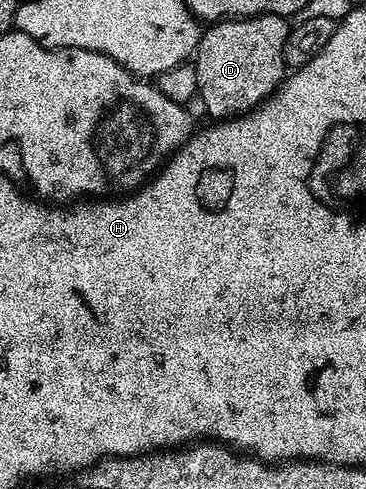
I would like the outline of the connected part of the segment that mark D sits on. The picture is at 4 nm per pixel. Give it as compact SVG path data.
M256 16L212 22L202 31L193 65L197 72L198 101L203 101L212 119L238 118L278 90L289 70L283 55L288 29L286 17Z

